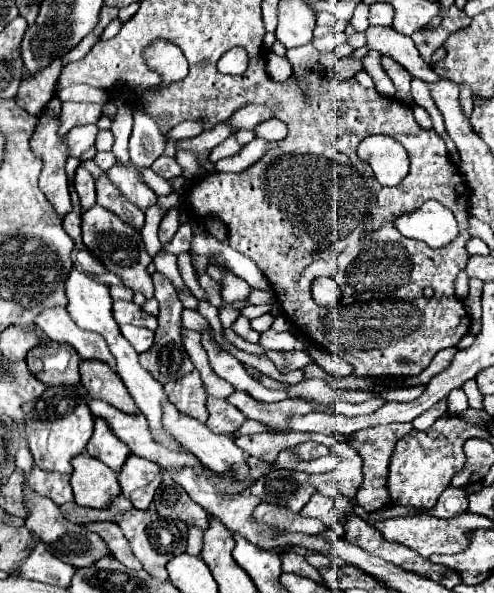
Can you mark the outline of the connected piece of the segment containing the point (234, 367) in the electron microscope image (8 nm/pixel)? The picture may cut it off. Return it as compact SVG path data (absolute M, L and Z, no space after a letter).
M207 332L201 334L201 344L203 344L203 348L205 348L207 356L209 356L209 364L211 364L213 372L215 372L219 378L227 380L235 390L243 390L243 392L247 392L249 396L253 396L255 400L267 402L267 404L271 404L271 402L281 402L281 400L285 400L285 398L299 398L299 396L291 396L291 394L287 394L287 392L269 390L269 388L265 388L263 384L259 384L257 380L253 380L253 378L243 370L243 364L241 364L233 354L229 354L227 350L221 350L215 342L211 342L211 338L209 338Z

